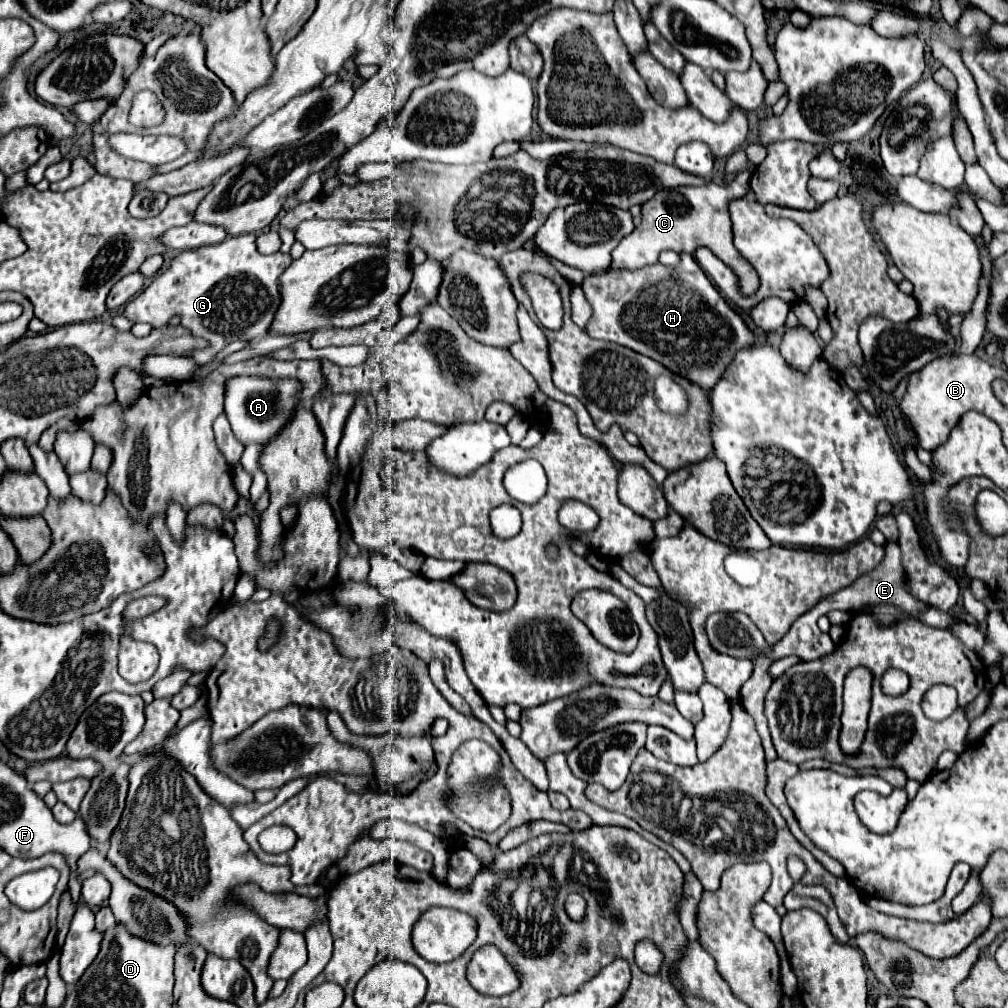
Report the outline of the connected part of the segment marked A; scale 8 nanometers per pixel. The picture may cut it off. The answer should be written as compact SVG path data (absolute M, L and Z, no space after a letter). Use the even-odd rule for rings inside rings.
M232 376L226 382L226 396L224 396L224 414L232 424L234 436L242 444L260 442L268 444L280 428L284 428L292 416L294 408L298 406L298 392L302 390L302 382L294 378L262 378L262 376Z

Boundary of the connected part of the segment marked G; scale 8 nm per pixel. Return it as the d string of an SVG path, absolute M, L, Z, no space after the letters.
M242 234L242 236L228 236L220 244L210 244L194 250L180 252L168 270L158 274L152 284L142 290L136 298L126 304L124 316L132 322L148 322L150 326L164 326L170 318L180 316L182 326L186 326L194 336L210 340L210 346L204 350L194 350L190 354L198 364L206 364L220 352L226 344L234 340L252 340L258 336L268 334L268 328L274 320L274 312L280 306L280 290L278 290L278 276L284 268L292 262L290 254L270 254L264 256L256 250L256 234Z

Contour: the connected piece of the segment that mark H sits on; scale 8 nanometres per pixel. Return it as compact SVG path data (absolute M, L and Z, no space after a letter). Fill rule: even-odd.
M682 254L676 268L656 262L638 270L622 268L592 274L584 280L584 294L594 310L588 322L590 338L632 348L708 392L722 378L734 354L754 344L744 320L720 296L690 254Z

